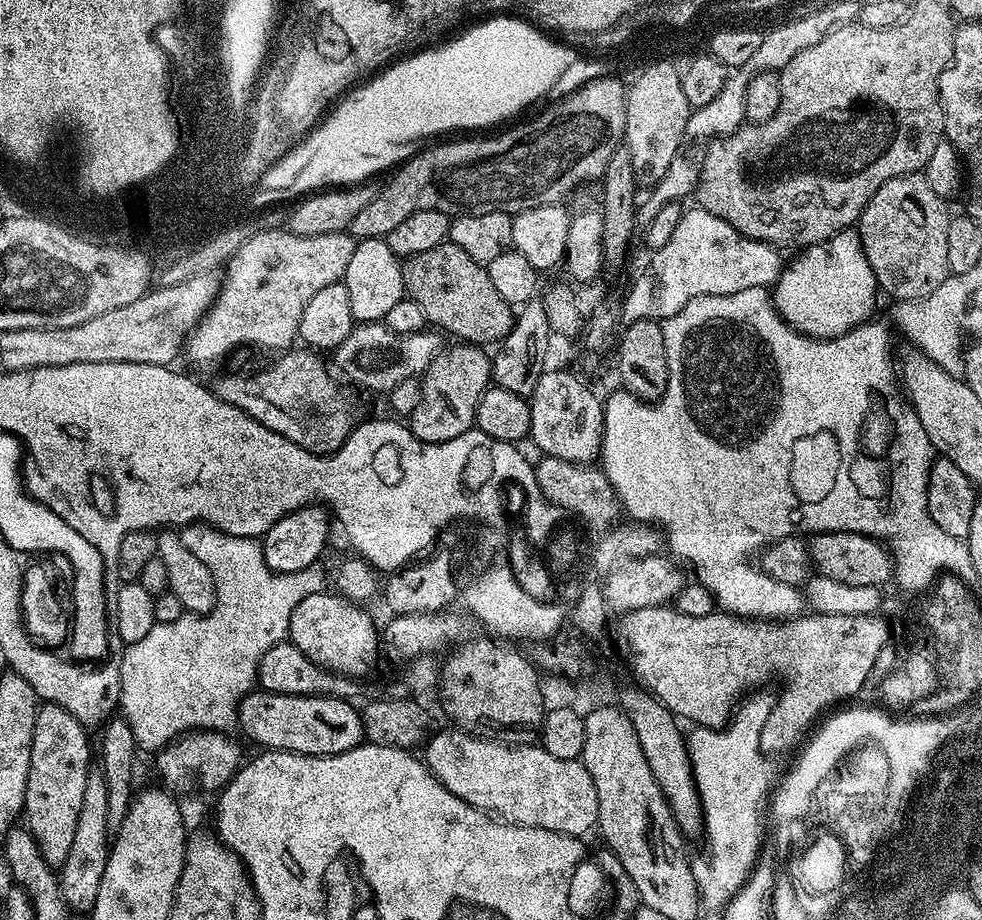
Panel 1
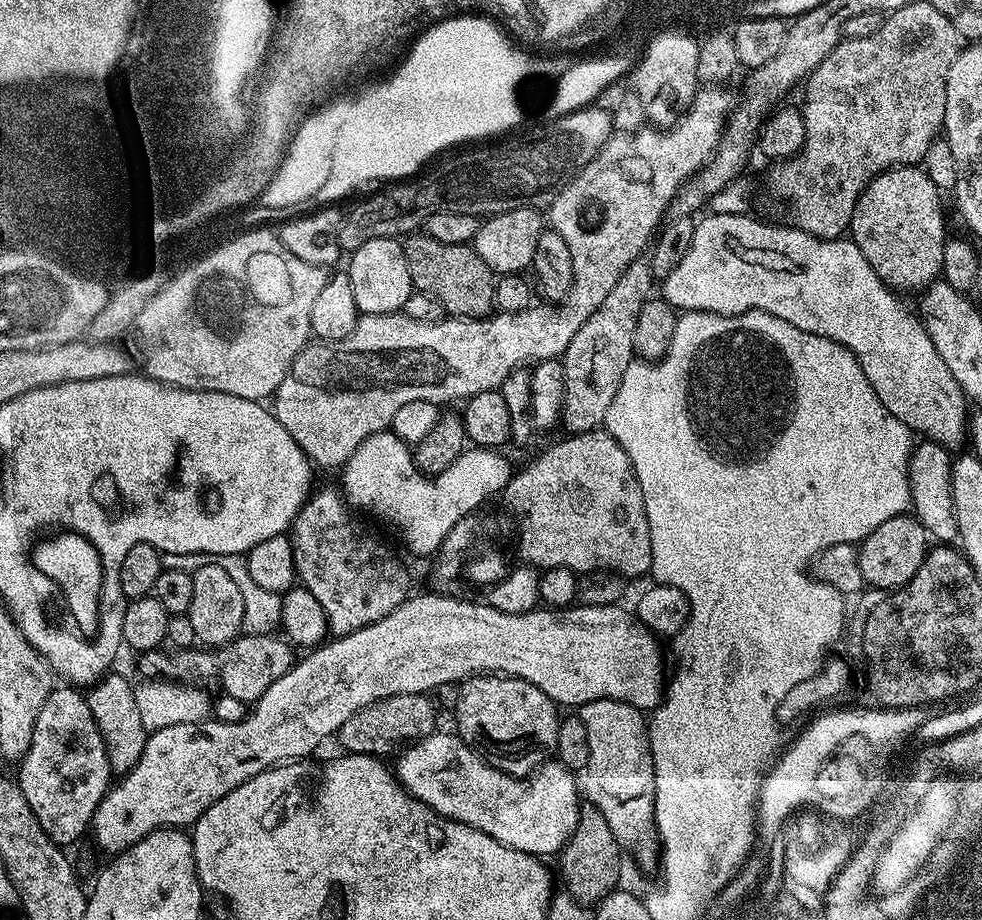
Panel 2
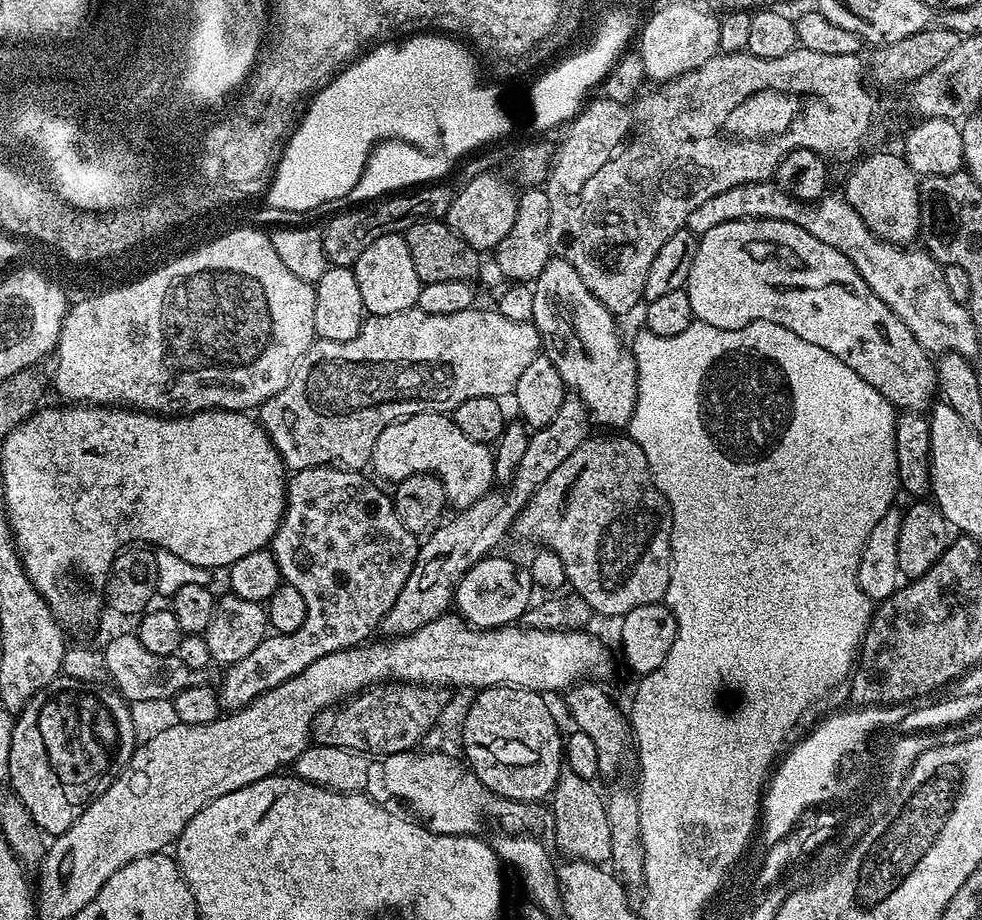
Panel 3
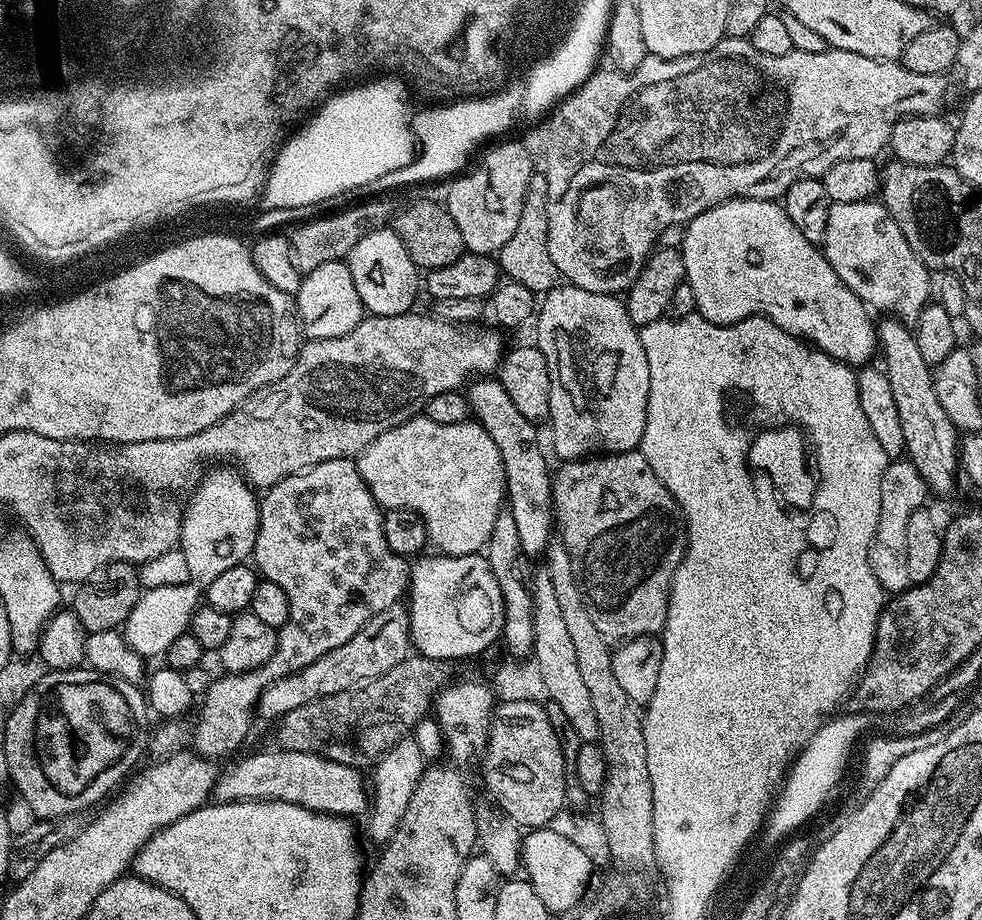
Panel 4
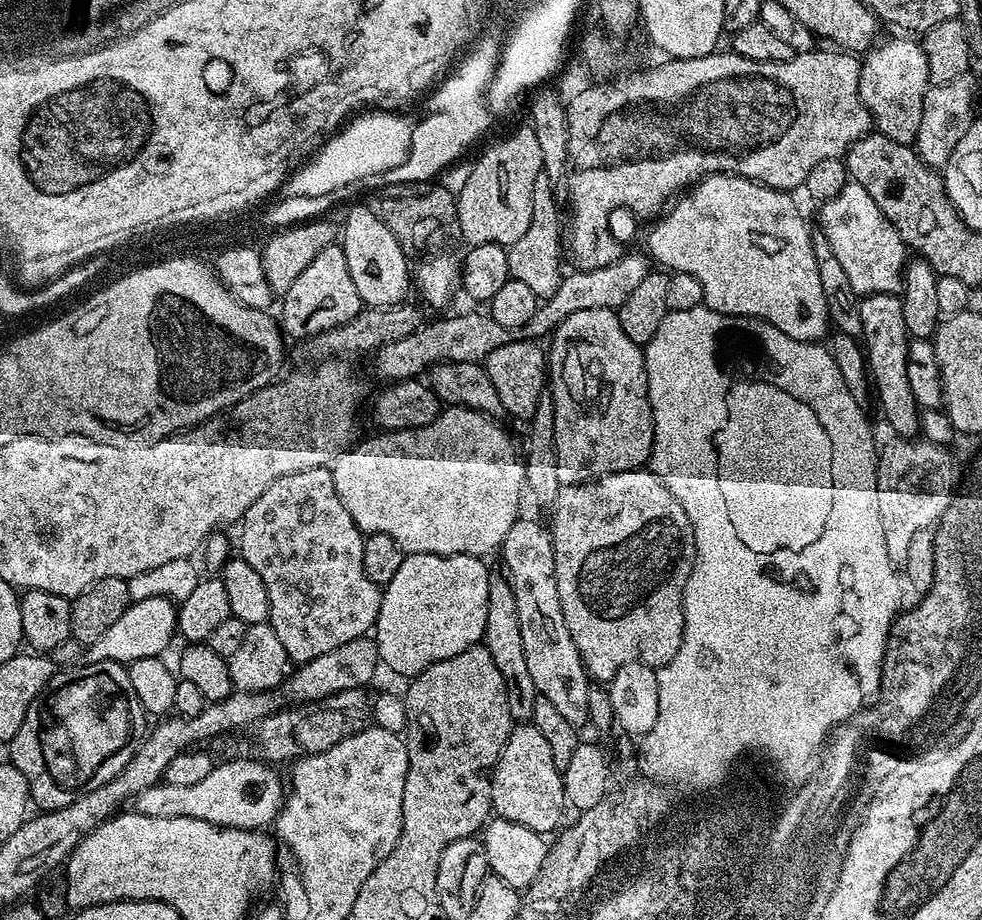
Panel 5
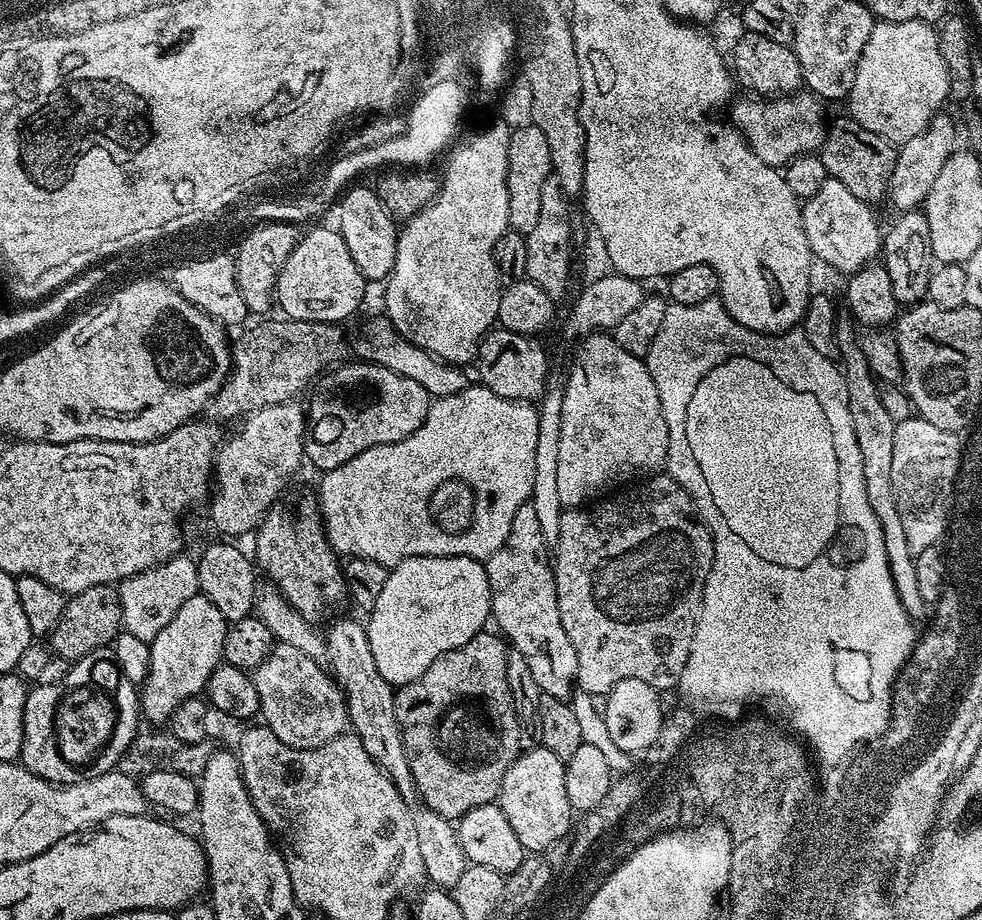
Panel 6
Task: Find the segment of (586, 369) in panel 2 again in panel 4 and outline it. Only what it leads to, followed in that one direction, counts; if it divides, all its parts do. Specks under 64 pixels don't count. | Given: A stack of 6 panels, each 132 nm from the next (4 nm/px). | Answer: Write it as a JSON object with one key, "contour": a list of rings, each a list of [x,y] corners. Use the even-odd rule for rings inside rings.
{"contour":[[[401,602],[388,606],[386,610],[382,610],[382,614],[370,618],[353,638],[342,643],[337,649],[330,650],[302,670],[287,675],[286,678],[275,680],[264,688],[257,704],[257,713],[259,717],[261,715],[268,720],[278,720],[290,710],[296,710],[307,702],[349,689],[352,685],[358,685],[362,681],[392,670],[398,662],[409,655],[410,649],[411,632],[407,605]]]}

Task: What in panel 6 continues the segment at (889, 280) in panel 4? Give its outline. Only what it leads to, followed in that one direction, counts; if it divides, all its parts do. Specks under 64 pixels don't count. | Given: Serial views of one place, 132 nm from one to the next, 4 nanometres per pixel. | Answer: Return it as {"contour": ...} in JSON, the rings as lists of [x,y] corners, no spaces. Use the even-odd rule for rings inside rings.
{"contour":[[[824,180],[822,186],[818,186],[818,194],[802,204],[802,226],[813,257],[843,274],[851,274],[873,263],[882,252],[882,224],[880,228],[872,208],[869,201],[854,198],[840,180]]]}

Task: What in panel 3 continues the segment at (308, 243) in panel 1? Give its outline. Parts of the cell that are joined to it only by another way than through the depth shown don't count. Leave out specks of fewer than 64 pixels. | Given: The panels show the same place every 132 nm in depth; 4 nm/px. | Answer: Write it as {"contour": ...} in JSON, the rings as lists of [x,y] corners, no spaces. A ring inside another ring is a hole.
{"contour":[[[228,230],[220,236],[220,243],[212,244],[211,248],[206,248],[195,256],[188,256],[188,259],[169,259],[167,263],[122,286],[120,292],[112,292],[111,295],[79,304],[79,307],[71,307],[65,313],[60,337],[54,349],[56,364],[51,365],[51,383],[54,389],[56,388],[57,394],[64,399],[61,401],[71,402],[73,405],[127,406],[141,412],[167,414],[169,417],[207,412],[214,408],[221,408],[227,412],[247,413],[249,410],[259,409],[260,405],[284,389],[286,382],[290,382],[296,364],[318,339],[314,326],[316,290],[309,281],[298,278],[296,274],[290,274],[290,270],[286,270],[278,254],[274,254],[272,238],[267,231],[263,230],[257,234],[257,232],[233,233]]]}

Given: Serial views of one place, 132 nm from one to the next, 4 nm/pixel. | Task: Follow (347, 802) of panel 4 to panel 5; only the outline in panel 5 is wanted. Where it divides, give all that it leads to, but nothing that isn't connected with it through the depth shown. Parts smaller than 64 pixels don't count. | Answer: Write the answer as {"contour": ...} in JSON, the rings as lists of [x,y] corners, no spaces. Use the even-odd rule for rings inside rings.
{"contour":[[[233,757],[225,764],[217,763],[194,786],[174,786],[161,782],[142,790],[134,798],[134,811],[150,818],[198,818],[221,828],[242,828],[252,831],[271,825],[280,812],[286,795],[284,781],[275,767],[253,757]]]}

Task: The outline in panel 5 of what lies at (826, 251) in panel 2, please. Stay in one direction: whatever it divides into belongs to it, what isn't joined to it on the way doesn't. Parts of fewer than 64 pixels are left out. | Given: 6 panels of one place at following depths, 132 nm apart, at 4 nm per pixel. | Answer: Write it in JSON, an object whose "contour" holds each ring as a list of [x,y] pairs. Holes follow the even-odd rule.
{"contour":[[[727,174],[706,176],[703,180],[691,185],[667,209],[666,214],[661,215],[653,223],[657,224],[653,226],[652,233],[648,236],[647,251],[657,265],[665,264],[665,266],[660,266],[672,272],[685,272],[694,278],[698,278],[698,282],[702,282],[704,304],[714,309],[714,311],[721,312],[727,316],[755,316],[757,320],[764,320],[768,324],[773,324],[775,328],[782,330],[782,334],[786,334],[795,340],[823,341],[830,332],[826,294],[822,294],[822,281],[818,278],[818,262],[814,258],[814,250],[812,249],[812,232],[810,227],[808,228],[807,222],[804,221],[804,216],[800,213],[799,206],[791,200],[792,198],[789,193],[779,192],[778,189],[759,184],[756,180],[747,180],[745,176],[730,176]]]}

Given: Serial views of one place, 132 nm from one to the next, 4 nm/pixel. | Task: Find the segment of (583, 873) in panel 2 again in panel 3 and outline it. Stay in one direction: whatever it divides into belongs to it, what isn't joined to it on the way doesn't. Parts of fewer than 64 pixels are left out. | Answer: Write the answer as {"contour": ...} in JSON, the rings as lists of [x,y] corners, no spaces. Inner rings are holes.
{"contour":[[[567,768],[561,769],[559,780],[550,797],[550,805],[552,804],[554,814],[554,840],[559,850],[565,855],[564,857],[571,860],[586,861],[588,864],[603,865],[609,861],[611,856],[612,834],[606,812],[606,802],[603,795],[600,796],[596,790],[596,786],[593,781],[580,778],[578,774],[574,774]]]}

